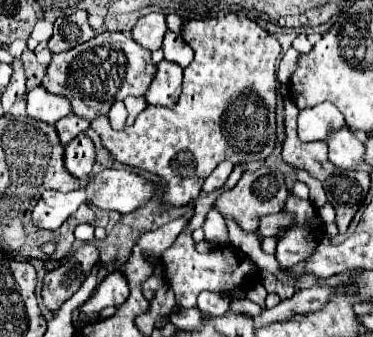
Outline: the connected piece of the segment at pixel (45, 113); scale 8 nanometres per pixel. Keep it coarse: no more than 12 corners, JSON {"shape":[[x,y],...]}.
{"shape":[[27,94],[27,114],[55,124],[73,114],[63,94]]}

